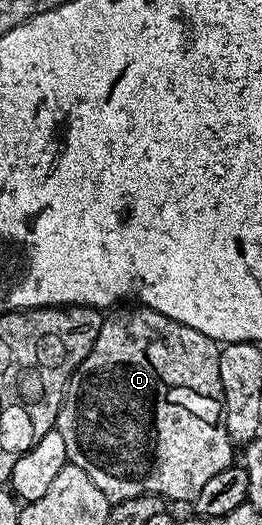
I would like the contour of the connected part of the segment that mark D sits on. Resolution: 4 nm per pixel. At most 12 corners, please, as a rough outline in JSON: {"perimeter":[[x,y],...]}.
{"perimeter":[[102,319],[55,431],[113,502],[230,468],[218,341]]}

